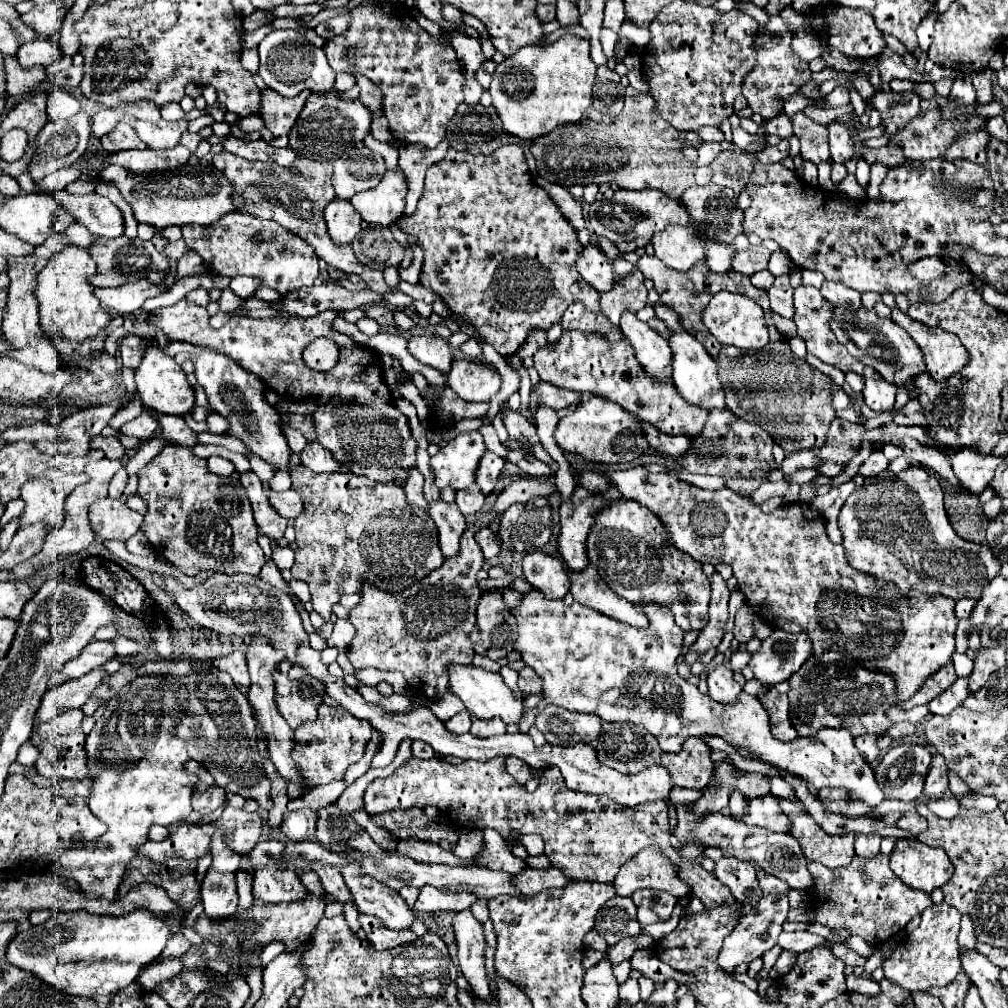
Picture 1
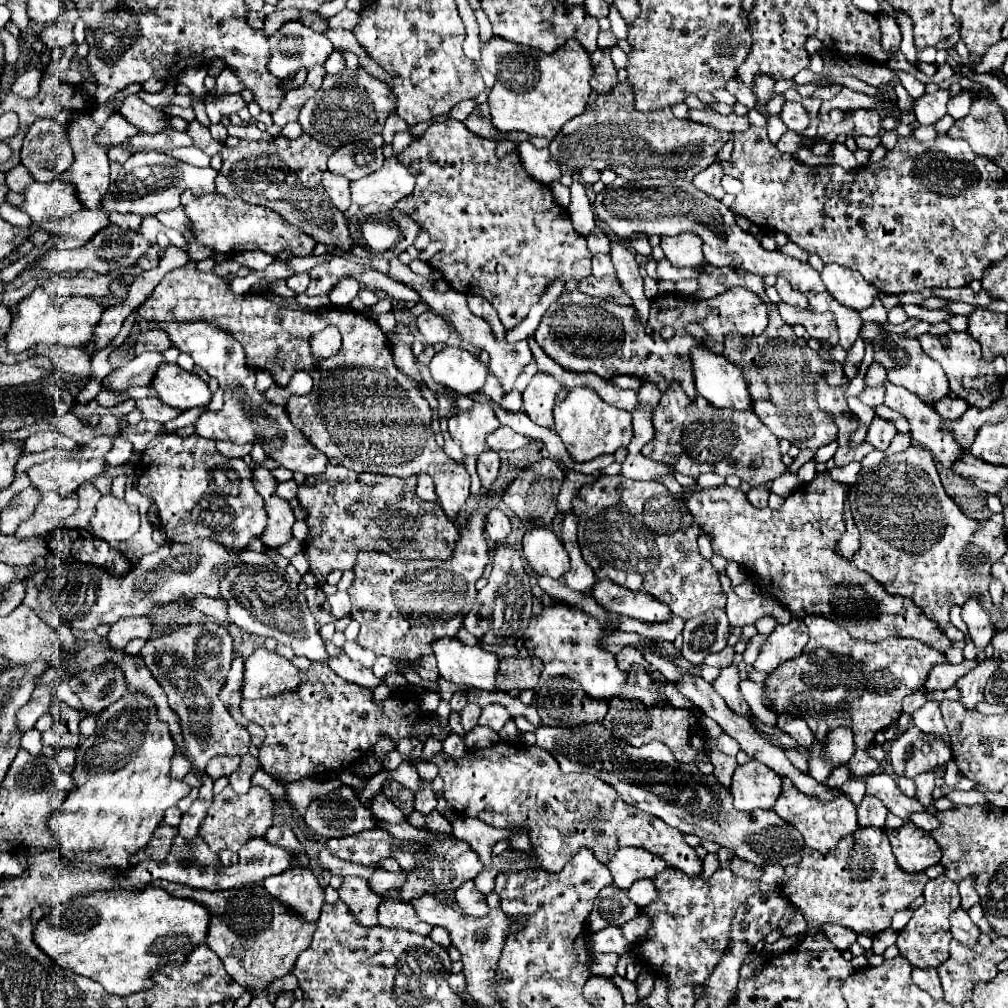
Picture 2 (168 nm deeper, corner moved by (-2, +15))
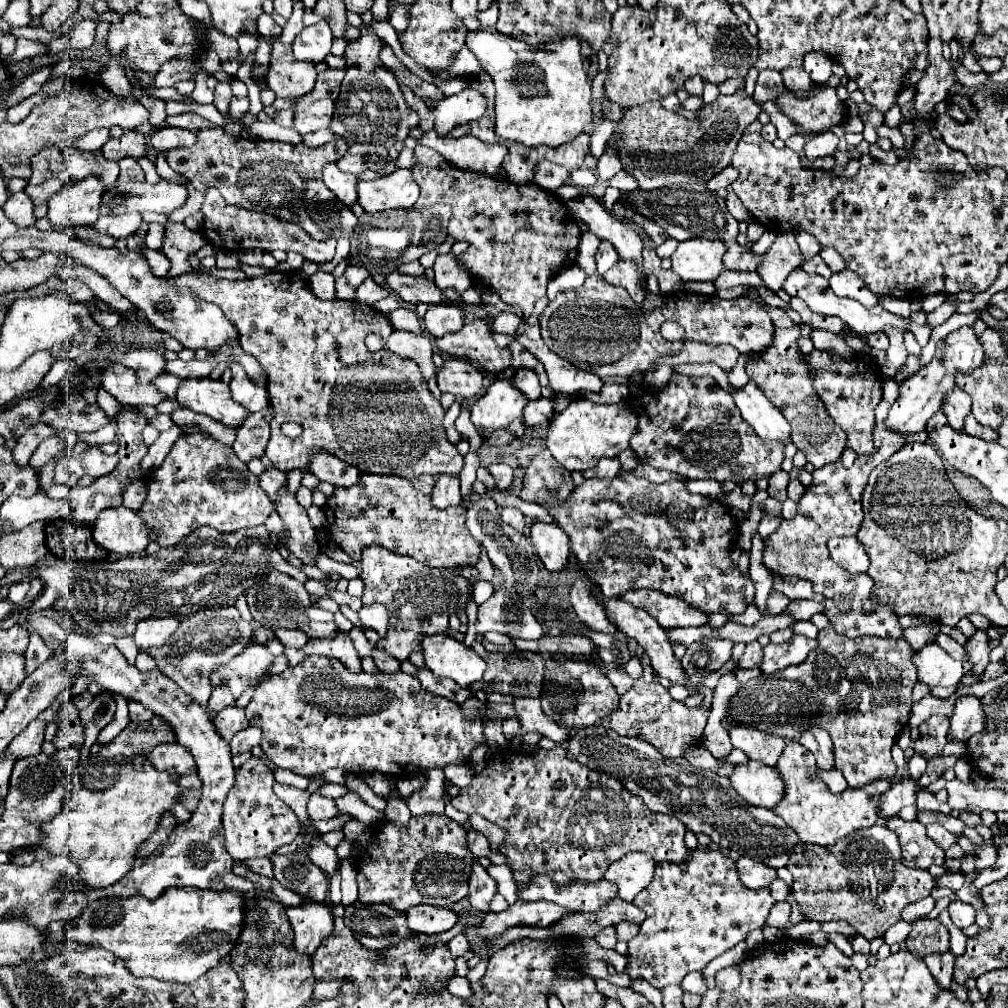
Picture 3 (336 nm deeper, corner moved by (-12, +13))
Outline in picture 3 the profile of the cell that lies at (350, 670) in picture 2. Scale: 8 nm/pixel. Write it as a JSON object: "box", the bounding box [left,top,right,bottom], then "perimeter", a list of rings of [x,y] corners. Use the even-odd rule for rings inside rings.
{"box":[303,630,361,670],"perimeter":[[[337,630],[333,638],[309,638],[303,652],[305,656],[323,654],[327,658],[337,658],[339,662],[345,662],[349,670],[361,670],[361,656],[357,654],[351,638],[341,630]]]}

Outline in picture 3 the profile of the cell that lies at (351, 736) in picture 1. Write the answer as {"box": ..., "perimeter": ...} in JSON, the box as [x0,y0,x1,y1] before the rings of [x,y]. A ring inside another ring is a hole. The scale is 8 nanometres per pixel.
{"box":[245,656,487,778],"perimeter":[[[307,656],[301,664],[293,666],[293,668],[287,668],[283,674],[273,674],[269,676],[267,680],[263,680],[259,684],[259,688],[255,690],[255,696],[253,700],[249,702],[249,706],[245,708],[245,716],[249,720],[251,726],[257,726],[263,730],[263,740],[261,740],[261,748],[263,748],[263,754],[277,766],[277,768],[285,768],[285,770],[291,770],[295,774],[301,774],[301,776],[315,776],[319,772],[325,772],[329,768],[343,768],[351,774],[367,774],[367,772],[381,772],[381,774],[387,774],[387,776],[393,776],[393,778],[401,778],[401,776],[413,776],[417,772],[425,772],[425,770],[433,770],[433,768],[439,768],[443,770],[447,764],[467,764],[469,758],[471,758],[471,752],[481,746],[481,744],[487,744],[485,740],[485,734],[483,734],[483,722],[481,720],[467,720],[461,712],[461,706],[447,700],[447,698],[439,698],[431,692],[427,692],[419,680],[411,674],[405,674],[401,670],[393,672],[393,674],[387,674],[387,672],[375,672],[375,674],[369,674],[369,672],[349,672],[341,662],[333,660],[333,658],[327,658],[327,656]],[[307,670],[331,670],[331,676],[329,674],[309,674]]]}

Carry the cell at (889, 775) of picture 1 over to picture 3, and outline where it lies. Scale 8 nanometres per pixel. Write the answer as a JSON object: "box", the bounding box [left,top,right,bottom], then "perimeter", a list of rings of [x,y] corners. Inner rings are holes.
{"box":[915,716,949,760],"perimeter":[[[931,716],[927,722],[919,726],[921,738],[915,742],[915,750],[921,752],[927,760],[941,754],[945,742],[945,734],[949,730],[949,718],[947,716]]]}

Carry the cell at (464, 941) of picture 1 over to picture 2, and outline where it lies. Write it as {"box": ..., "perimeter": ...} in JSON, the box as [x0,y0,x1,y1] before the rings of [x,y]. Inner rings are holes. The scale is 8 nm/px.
{"box":[455,882,489,918],"perimeter":[[[473,882],[463,884],[463,886],[455,892],[455,900],[457,900],[457,904],[459,904],[459,908],[463,910],[465,916],[481,918],[481,916],[487,916],[487,912],[489,912],[489,908],[487,908],[487,904],[485,904],[485,896],[475,890]]]}

